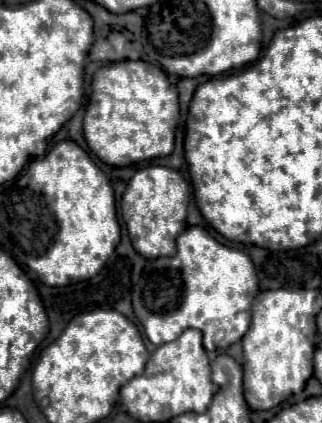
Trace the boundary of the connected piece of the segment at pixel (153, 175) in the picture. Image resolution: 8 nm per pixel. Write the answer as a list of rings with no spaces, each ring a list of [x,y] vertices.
[[[168,166],[140,168],[128,182],[128,188],[120,202],[122,218],[128,226],[132,246],[144,258],[174,256],[176,236],[186,228],[186,212],[190,186],[178,170]]]

